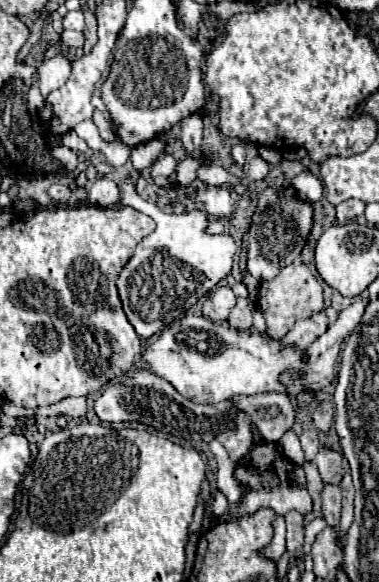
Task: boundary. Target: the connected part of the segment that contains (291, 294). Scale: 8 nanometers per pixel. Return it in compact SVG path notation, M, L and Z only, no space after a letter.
M290 263L286 267L282 267L274 279L260 283L258 305L260 305L262 315L266 317L268 337L280 339L292 329L292 325L298 319L308 319L314 313L324 311L324 291L322 291L322 285L316 281L316 277L312 275L312 271L308 269L306 263Z

